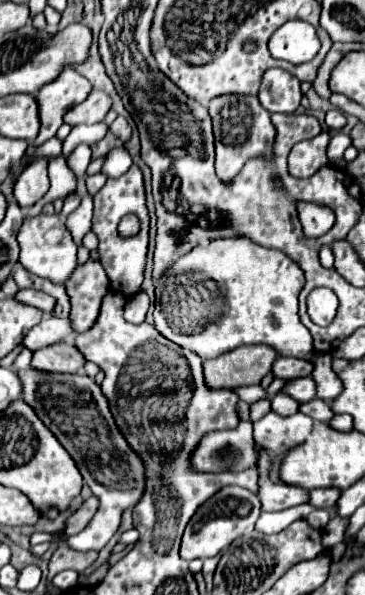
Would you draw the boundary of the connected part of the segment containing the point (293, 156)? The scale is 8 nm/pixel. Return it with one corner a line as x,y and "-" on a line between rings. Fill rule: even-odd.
322,131
314,139
296,143
294,149
290,151
290,157
288,157
290,175
306,179
306,177
312,177
322,167
346,169
346,159
344,157
338,159
338,161
330,161
326,157
326,145
328,143
330,143
330,133
328,131

